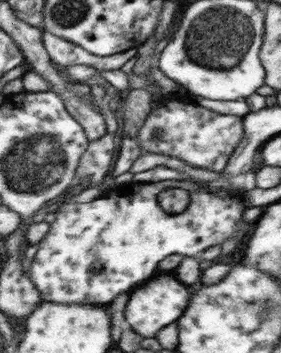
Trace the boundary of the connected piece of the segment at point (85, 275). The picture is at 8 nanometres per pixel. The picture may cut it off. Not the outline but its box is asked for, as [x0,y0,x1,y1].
[29,180,249,305]

